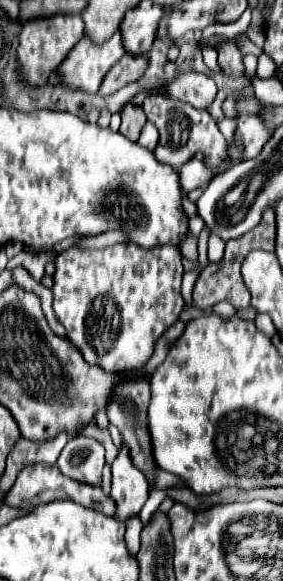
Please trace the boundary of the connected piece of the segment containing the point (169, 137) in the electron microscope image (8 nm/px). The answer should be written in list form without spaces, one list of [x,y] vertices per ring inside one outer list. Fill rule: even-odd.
[[[167,95],[161,97],[149,97],[143,101],[143,109],[147,119],[159,129],[159,145],[155,149],[155,157],[161,163],[171,165],[173,169],[179,169],[185,161],[189,161],[197,152],[205,155],[204,164],[207,167],[217,167],[231,157],[231,149],[227,139],[221,135],[217,123],[205,109],[195,109],[189,103],[175,103],[175,99],[167,99]]]

